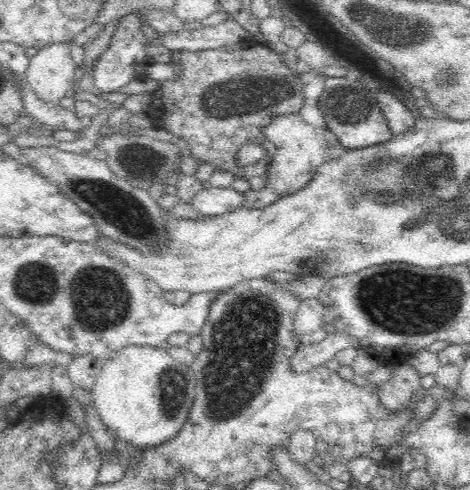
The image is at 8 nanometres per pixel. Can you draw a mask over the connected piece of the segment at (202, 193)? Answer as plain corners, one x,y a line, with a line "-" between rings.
212,186
200,189
190,203
203,217
214,217
241,208
244,197
245,194
238,193
231,186
226,188

